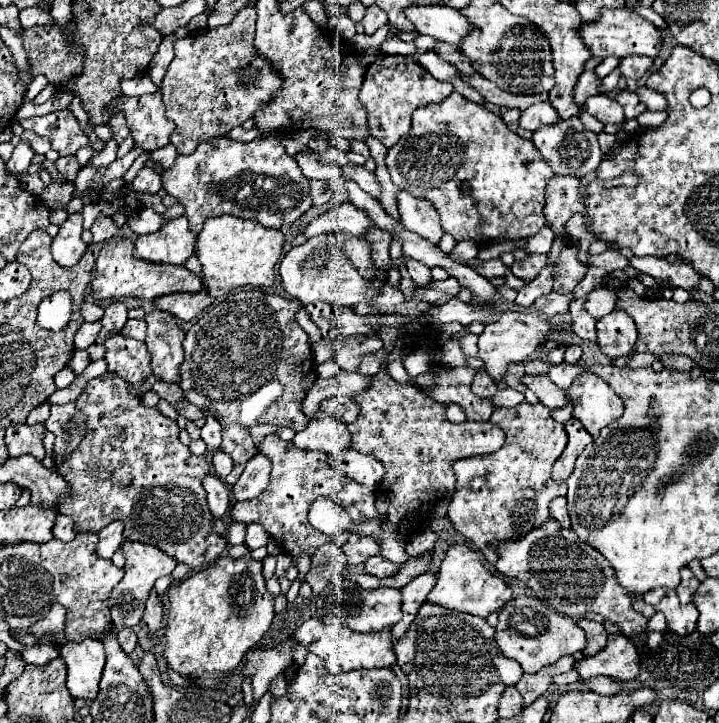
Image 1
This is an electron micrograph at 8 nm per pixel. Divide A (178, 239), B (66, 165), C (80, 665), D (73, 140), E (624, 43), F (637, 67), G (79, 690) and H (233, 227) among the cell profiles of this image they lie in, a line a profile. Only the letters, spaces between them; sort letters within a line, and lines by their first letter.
A
B
C G
D
E
F
H

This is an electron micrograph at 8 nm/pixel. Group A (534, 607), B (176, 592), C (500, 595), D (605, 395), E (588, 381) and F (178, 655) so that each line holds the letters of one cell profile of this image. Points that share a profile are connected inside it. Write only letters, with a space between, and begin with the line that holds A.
A
B F
C
D E

